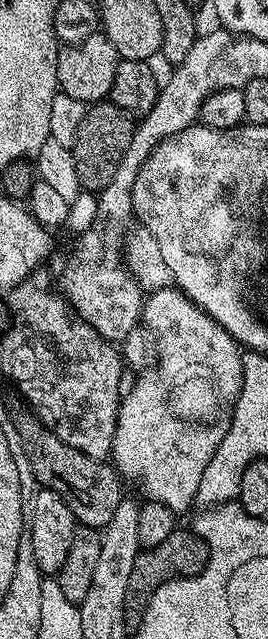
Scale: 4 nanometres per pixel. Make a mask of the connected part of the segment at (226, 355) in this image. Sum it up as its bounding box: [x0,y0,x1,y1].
[112,286,243,513]

